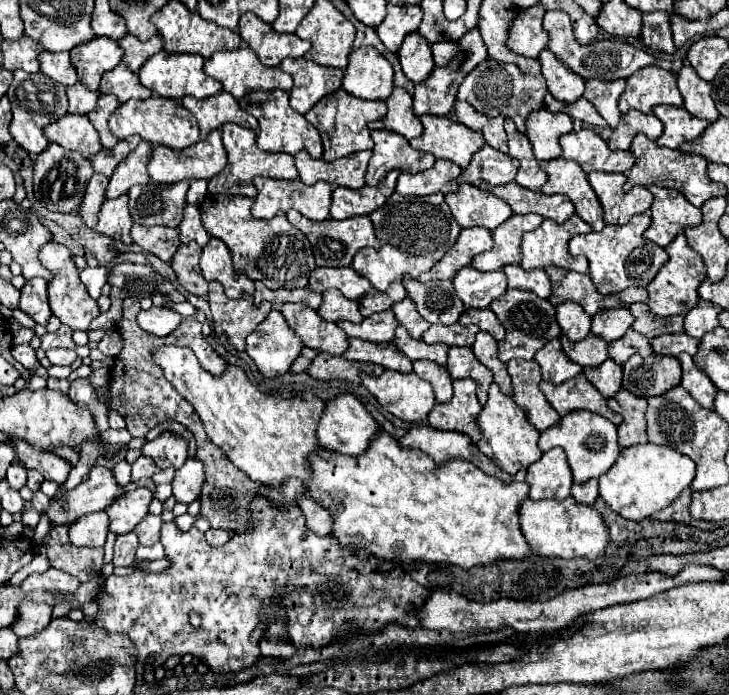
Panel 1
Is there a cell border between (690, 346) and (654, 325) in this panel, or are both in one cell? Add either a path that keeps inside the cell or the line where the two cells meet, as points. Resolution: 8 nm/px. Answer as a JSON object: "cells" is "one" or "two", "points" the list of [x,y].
{"cells":"two","points":[[651,340],[655,337],[658,337],[659,335],[684,332]]}

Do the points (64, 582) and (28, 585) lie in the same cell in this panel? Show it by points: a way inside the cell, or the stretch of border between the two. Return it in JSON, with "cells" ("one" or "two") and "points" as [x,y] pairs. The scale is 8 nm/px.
{"cells":"one","points":[[44,580]]}

